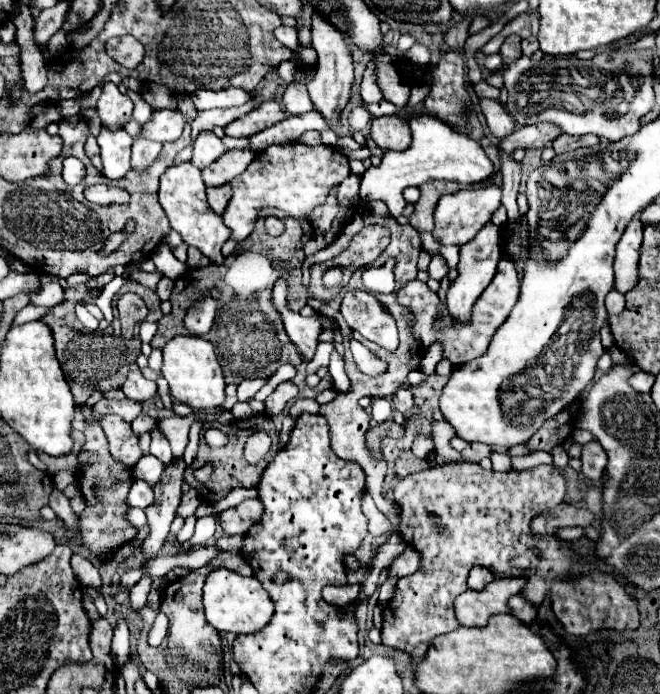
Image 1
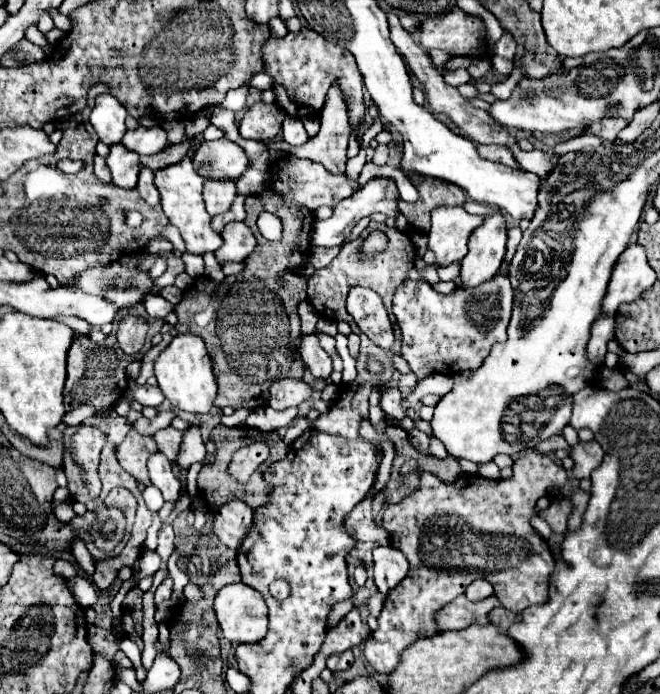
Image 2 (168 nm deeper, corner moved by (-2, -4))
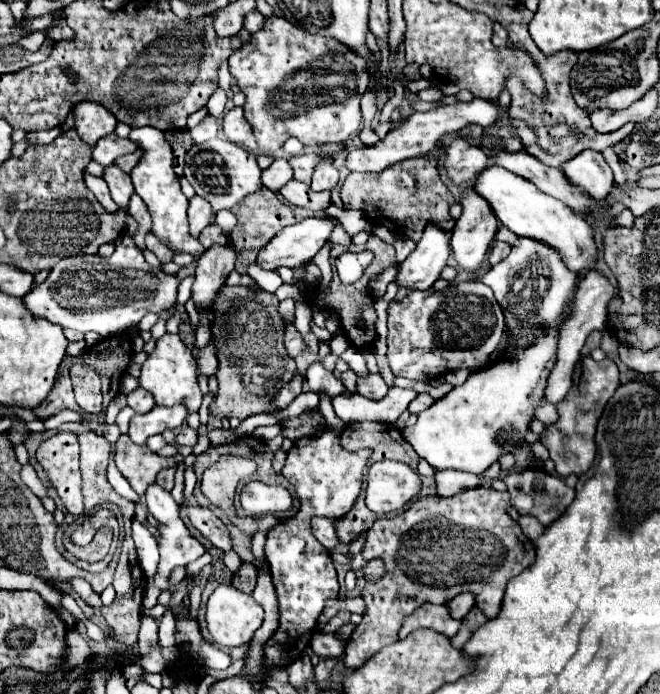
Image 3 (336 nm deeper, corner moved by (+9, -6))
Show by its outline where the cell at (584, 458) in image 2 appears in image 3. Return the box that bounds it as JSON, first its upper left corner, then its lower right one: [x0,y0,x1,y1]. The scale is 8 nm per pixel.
[540,357,620,477]

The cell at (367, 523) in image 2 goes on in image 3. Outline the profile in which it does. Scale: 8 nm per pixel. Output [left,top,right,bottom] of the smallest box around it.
[310,517,338,551]

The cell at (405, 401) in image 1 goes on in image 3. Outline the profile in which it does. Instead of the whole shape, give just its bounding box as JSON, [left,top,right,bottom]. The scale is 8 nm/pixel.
[356,373,388,399]

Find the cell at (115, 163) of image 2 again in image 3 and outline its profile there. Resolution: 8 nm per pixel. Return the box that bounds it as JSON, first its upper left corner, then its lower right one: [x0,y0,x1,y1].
[104,165,134,209]

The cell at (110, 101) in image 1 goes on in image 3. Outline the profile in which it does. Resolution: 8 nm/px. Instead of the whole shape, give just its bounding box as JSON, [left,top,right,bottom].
[72,101,116,145]

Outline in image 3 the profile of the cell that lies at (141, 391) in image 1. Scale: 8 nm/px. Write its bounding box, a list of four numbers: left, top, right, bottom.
[128,387,156,413]

